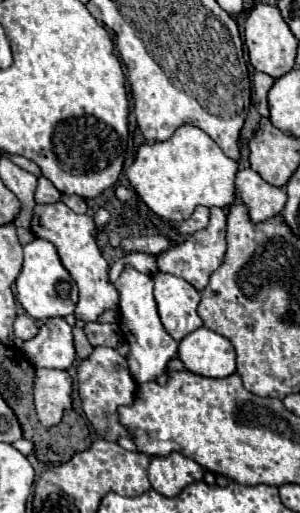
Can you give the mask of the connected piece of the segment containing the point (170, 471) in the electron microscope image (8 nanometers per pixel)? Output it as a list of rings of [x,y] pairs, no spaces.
[[[172,452],[168,456],[152,456],[150,458],[150,484],[162,496],[176,496],[180,490],[196,480],[202,480],[204,468],[194,460]]]

